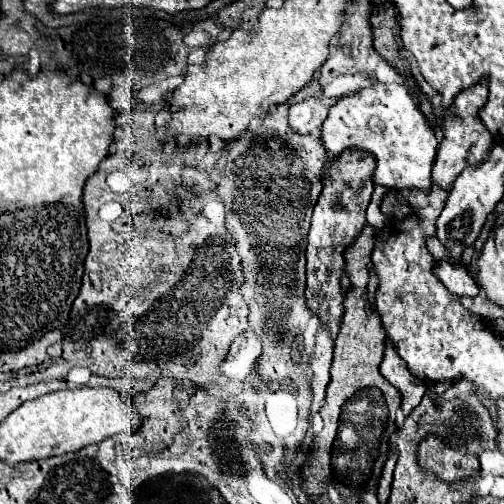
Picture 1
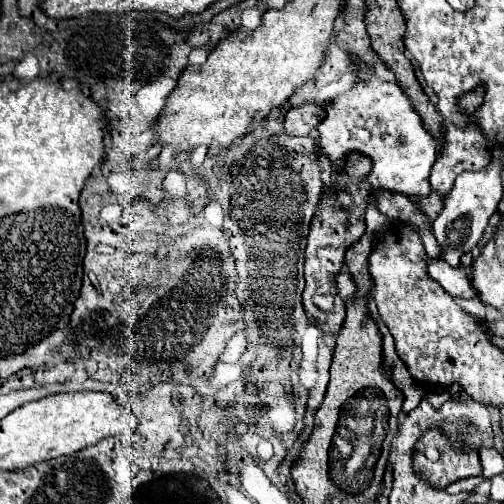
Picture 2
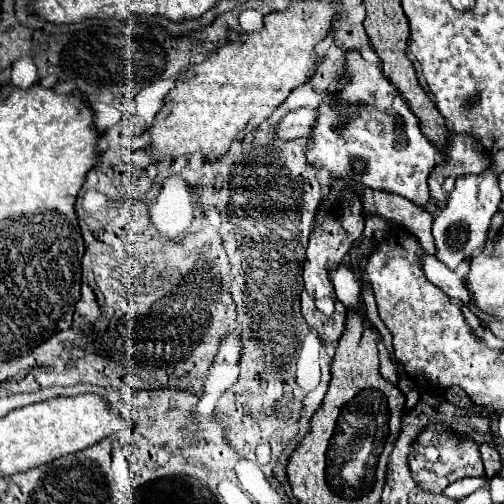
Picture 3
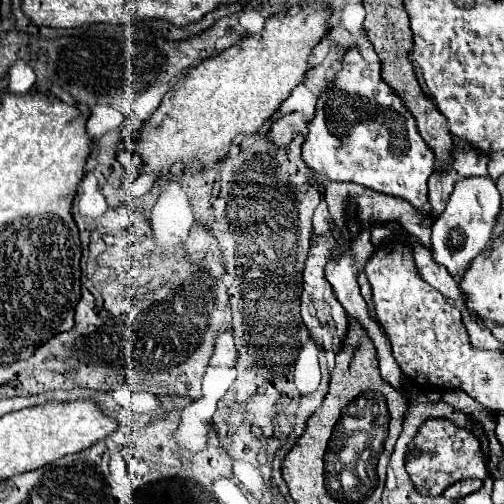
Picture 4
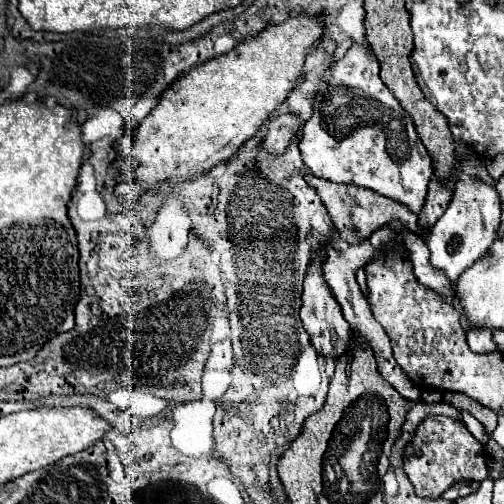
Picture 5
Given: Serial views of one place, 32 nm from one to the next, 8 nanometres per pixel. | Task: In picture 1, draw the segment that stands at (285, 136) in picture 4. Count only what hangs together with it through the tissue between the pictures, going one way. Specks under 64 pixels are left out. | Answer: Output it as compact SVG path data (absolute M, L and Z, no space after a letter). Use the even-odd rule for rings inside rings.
M306 98L292 104L288 112L288 128L298 134L320 134L320 124L326 120L332 104L336 104L336 98Z

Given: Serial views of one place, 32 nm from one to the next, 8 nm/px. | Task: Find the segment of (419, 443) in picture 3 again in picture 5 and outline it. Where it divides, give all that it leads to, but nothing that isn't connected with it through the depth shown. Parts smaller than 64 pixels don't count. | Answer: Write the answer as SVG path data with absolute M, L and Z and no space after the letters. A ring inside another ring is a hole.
M428 416L418 428L414 438L408 442L402 458L402 468L412 482L416 496L440 498L444 490L462 480L484 480L488 476L486 448L466 430L460 420L448 416Z

